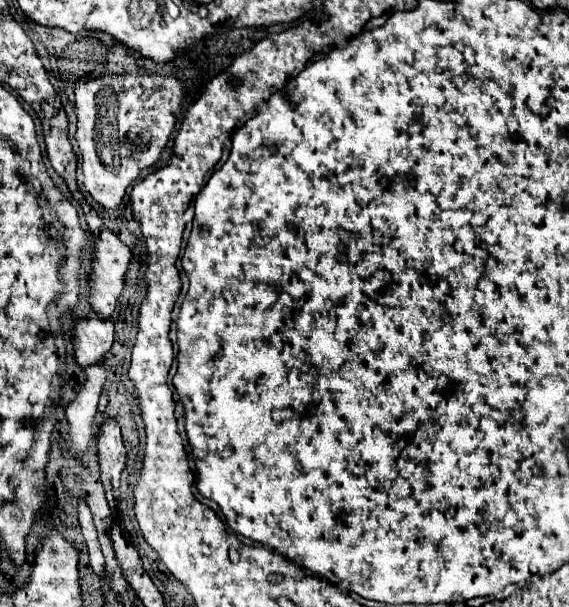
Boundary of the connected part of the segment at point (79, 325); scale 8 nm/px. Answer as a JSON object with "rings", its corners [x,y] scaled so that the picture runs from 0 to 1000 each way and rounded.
{"rings":[[[151,522],[130,532],[127,539],[130,578],[134,595],[141,605],[169,601],[183,591],[186,578],[197,572],[200,562],[200,532],[197,526],[176,522]]]}

